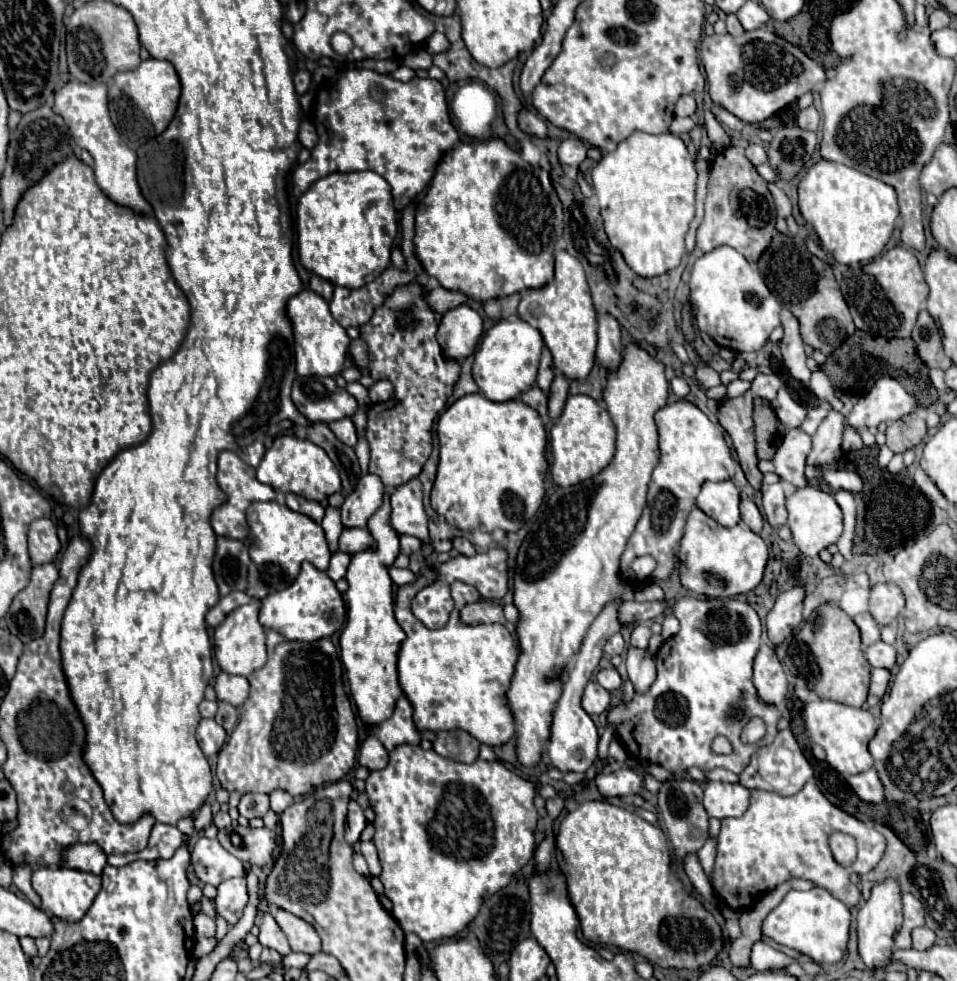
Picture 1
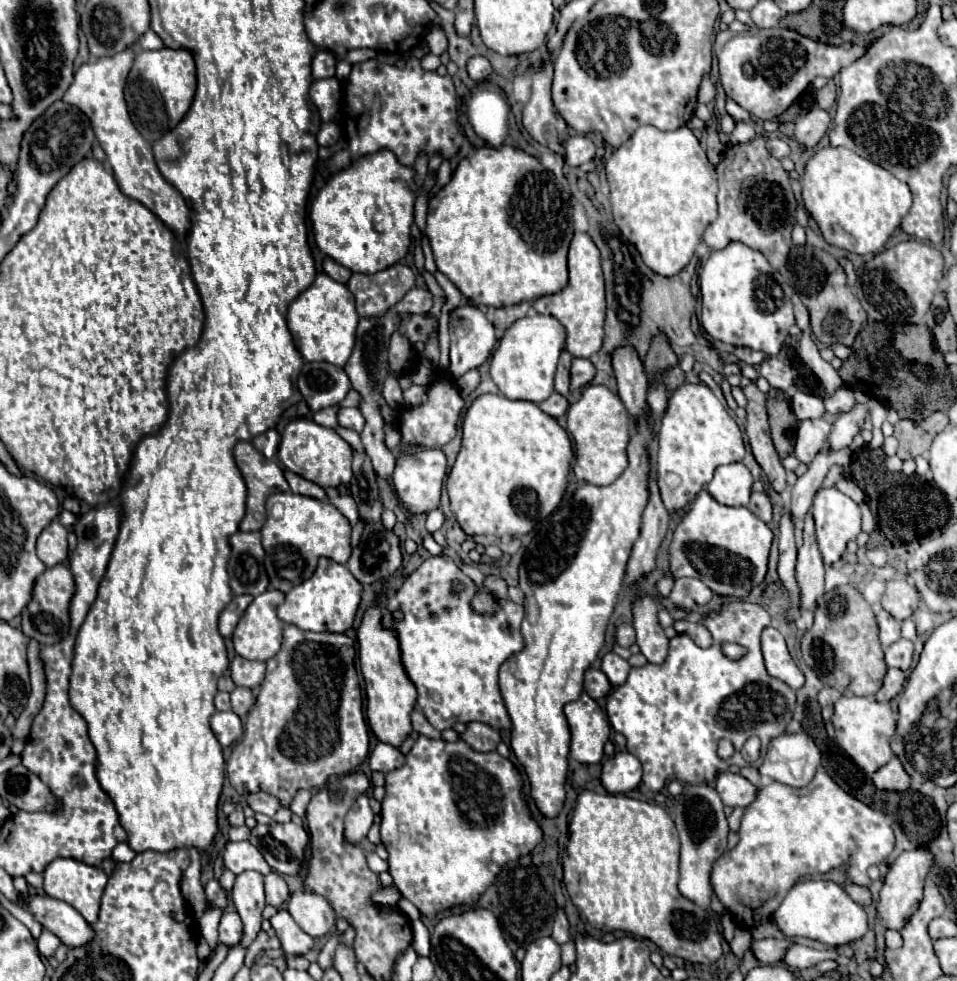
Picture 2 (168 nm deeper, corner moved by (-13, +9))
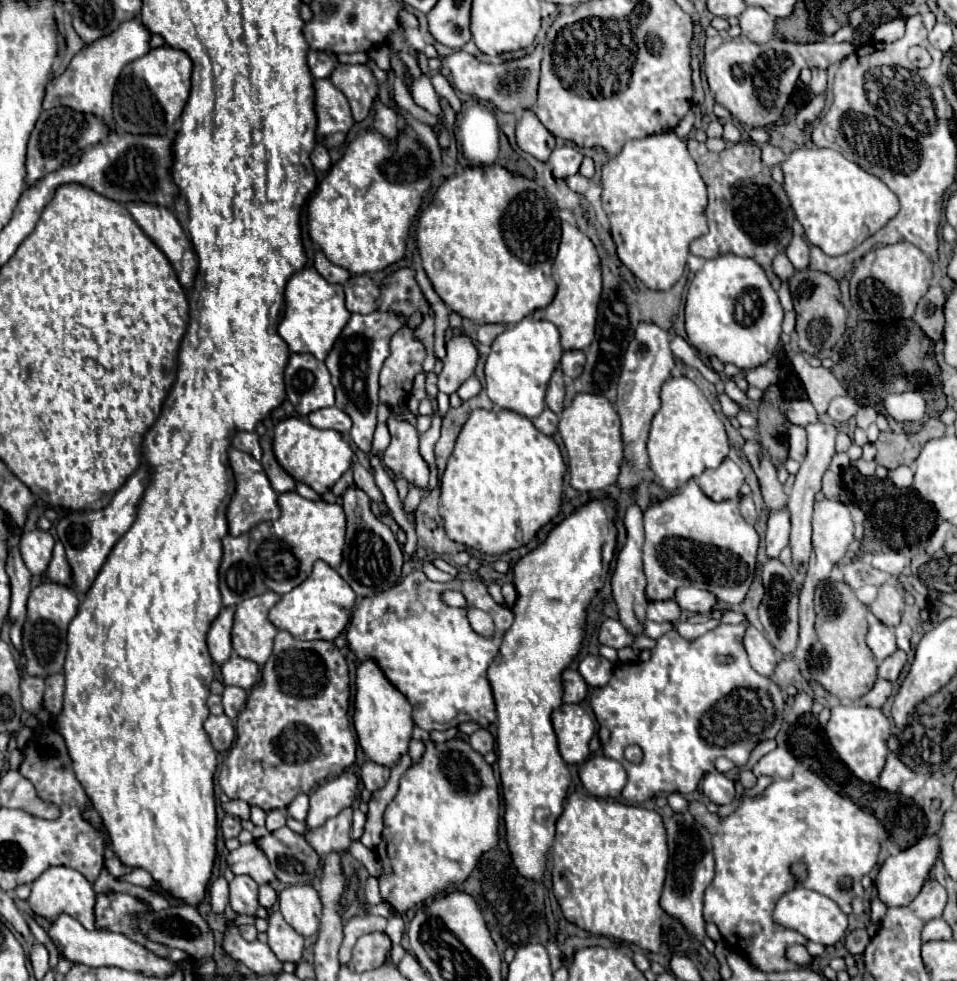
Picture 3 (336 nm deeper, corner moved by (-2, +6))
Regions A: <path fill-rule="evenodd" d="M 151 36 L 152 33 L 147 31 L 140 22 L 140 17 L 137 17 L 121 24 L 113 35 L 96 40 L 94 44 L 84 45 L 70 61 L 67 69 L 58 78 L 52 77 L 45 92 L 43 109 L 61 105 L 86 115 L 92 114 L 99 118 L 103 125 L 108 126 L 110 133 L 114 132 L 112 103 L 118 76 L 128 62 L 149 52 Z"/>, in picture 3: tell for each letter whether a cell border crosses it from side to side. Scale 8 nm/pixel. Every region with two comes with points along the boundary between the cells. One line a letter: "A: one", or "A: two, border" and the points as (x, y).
A: one

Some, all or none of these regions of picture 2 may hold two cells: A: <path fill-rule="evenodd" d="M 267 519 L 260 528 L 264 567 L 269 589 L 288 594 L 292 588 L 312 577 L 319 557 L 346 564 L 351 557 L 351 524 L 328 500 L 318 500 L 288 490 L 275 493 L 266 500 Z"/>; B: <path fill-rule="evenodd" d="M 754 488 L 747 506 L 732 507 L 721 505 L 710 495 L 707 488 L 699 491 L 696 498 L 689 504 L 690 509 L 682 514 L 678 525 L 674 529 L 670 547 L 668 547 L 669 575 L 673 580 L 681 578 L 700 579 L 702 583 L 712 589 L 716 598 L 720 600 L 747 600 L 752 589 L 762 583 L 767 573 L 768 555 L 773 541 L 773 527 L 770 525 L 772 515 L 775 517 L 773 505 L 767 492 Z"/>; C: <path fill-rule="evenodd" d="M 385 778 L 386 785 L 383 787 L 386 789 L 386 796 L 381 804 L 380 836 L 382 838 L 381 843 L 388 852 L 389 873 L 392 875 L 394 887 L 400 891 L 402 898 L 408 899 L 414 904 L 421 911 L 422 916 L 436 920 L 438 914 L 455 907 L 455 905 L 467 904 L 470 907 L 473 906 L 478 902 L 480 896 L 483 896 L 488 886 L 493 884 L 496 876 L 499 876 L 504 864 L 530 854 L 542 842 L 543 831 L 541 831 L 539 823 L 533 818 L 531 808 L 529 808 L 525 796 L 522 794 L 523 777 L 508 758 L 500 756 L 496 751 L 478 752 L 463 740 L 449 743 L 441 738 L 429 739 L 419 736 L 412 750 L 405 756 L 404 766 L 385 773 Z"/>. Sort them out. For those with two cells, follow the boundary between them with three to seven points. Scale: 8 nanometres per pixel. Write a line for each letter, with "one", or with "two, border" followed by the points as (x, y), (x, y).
A: one
B: two, border (746, 507), (761, 520), (769, 524)
C: one

